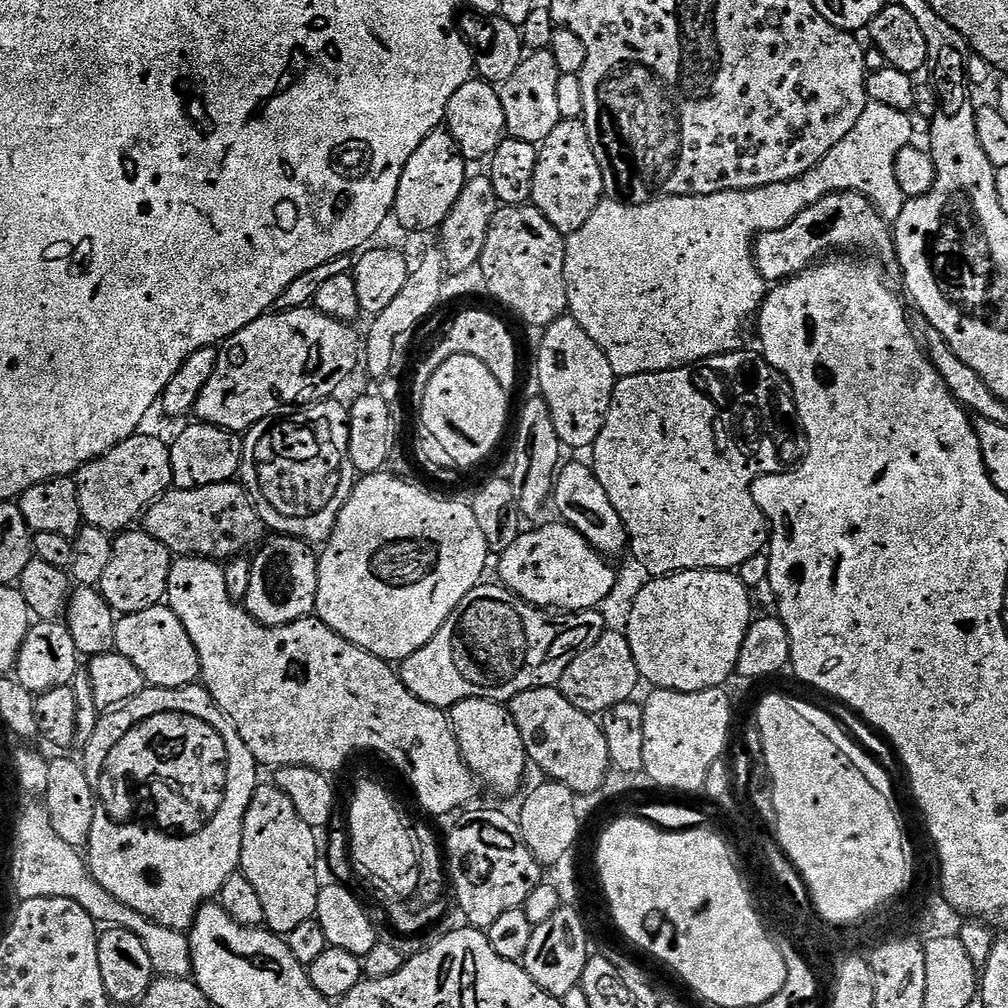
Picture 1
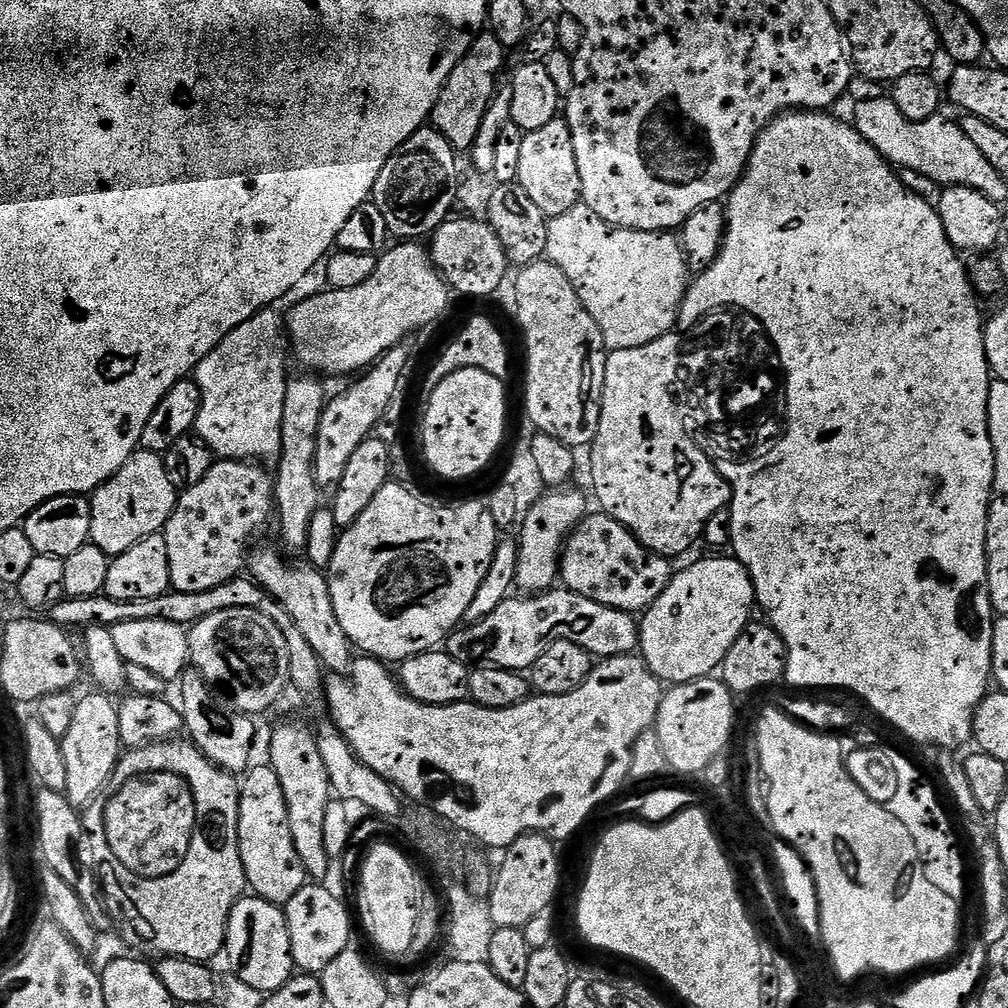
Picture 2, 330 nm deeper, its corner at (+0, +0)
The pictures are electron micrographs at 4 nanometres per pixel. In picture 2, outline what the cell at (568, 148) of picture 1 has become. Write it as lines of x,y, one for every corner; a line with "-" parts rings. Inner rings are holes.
557,118
538,130
524,133
518,183
522,190
526,190
530,202
542,210
545,218
566,214
566,210
581,203
578,162
574,158
574,142
567,119

